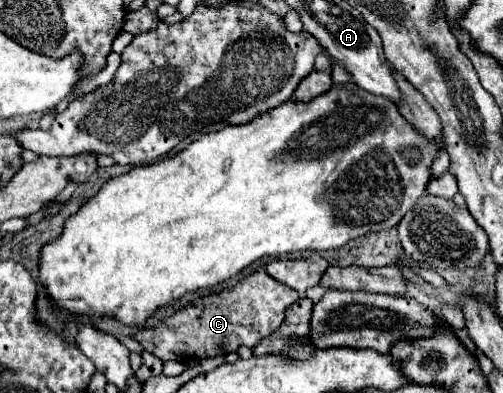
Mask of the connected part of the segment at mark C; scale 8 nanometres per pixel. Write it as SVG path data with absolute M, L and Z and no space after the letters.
M258 267L258 271L240 279L234 287L224 289L220 295L206 295L194 305L176 311L172 317L168 317L164 323L158 323L154 329L144 329L134 337L146 351L160 357L162 361L186 361L188 357L204 359L226 355L230 351L236 351L240 345L252 349L280 327L280 323L284 321L286 307L298 299L300 295L294 289L284 283L278 283L266 273L264 267Z

